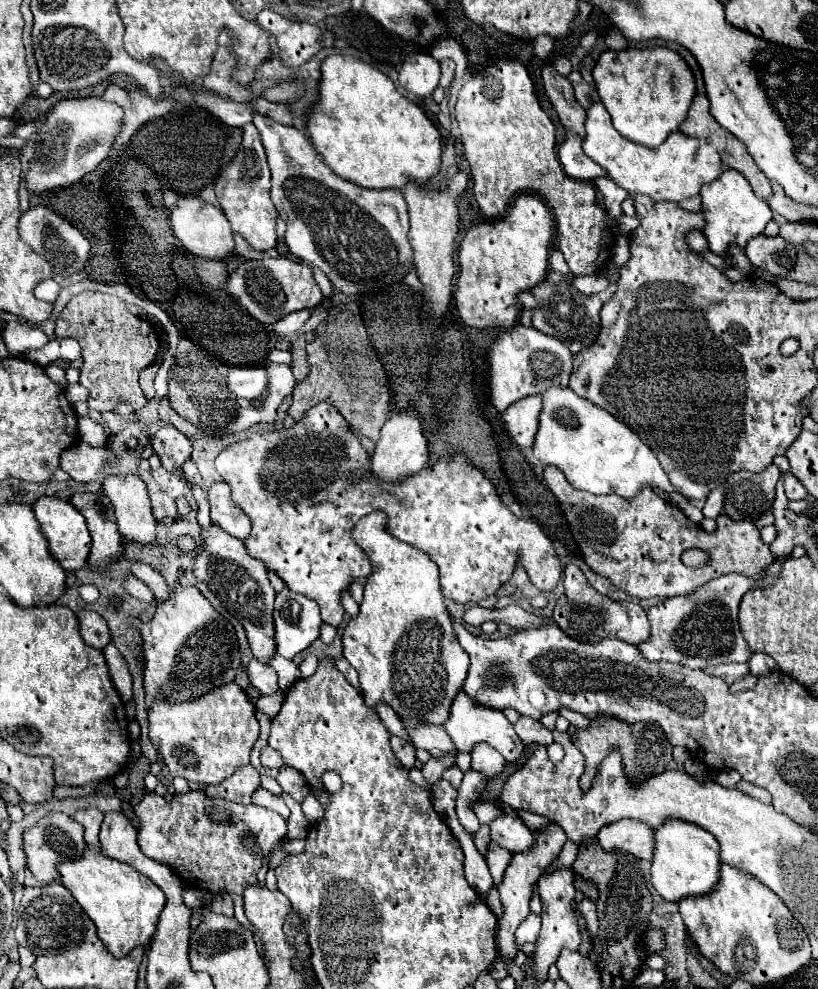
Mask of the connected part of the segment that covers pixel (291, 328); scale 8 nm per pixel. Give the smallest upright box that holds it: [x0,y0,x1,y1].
[274,312,310,334]

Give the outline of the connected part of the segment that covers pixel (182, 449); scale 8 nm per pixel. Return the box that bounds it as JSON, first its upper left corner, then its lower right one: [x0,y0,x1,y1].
[148,426,190,472]

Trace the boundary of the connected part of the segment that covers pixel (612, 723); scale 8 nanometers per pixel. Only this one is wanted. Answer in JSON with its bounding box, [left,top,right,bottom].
[568,720,672,792]

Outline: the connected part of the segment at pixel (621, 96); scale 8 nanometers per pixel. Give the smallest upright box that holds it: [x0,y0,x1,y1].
[592,46,696,148]

